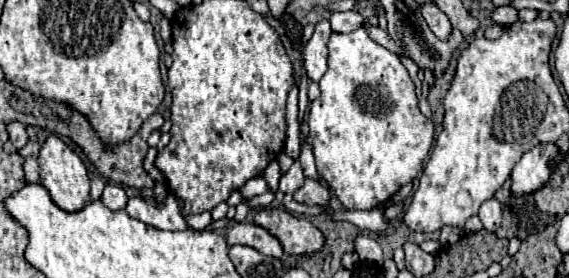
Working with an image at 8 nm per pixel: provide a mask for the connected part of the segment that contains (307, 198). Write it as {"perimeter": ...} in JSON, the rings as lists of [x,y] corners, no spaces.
{"perimeter":[[[306,178],[302,188],[294,192],[294,200],[308,206],[322,206],[324,210],[330,210],[330,190],[320,180]]]}

